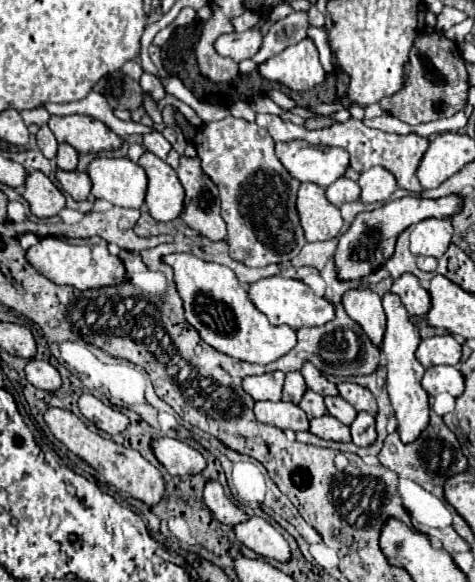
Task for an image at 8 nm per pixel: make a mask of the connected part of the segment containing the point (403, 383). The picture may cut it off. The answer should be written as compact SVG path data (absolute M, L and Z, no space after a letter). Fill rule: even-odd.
M384 294L382 306L384 306L384 312L388 318L388 328L384 334L382 348L380 348L384 354L384 360L386 360L386 368L388 368L388 394L392 400L392 408L396 412L400 438L402 438L402 442L412 442L428 426L428 410L430 410L428 394L420 386L420 380L424 376L424 366L414 356L414 352L420 344L420 336L418 336L418 328L408 320L408 312L396 294Z

